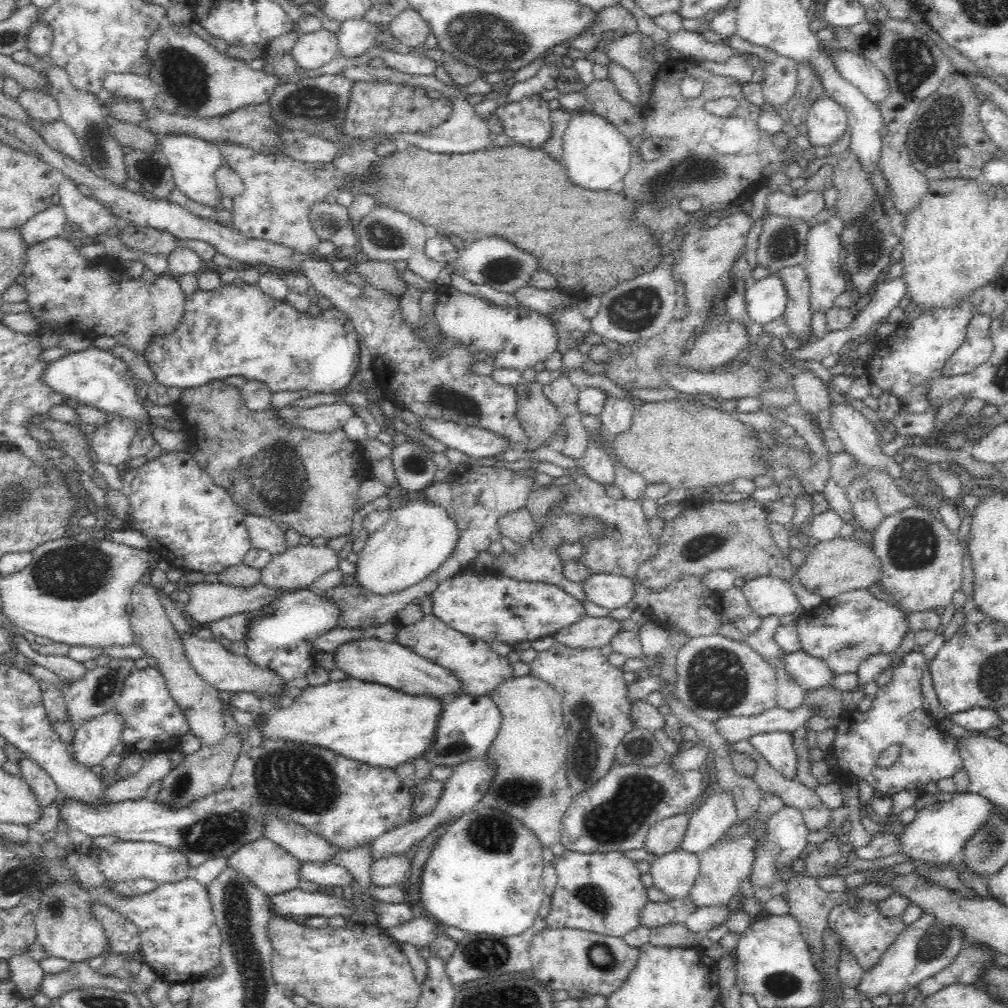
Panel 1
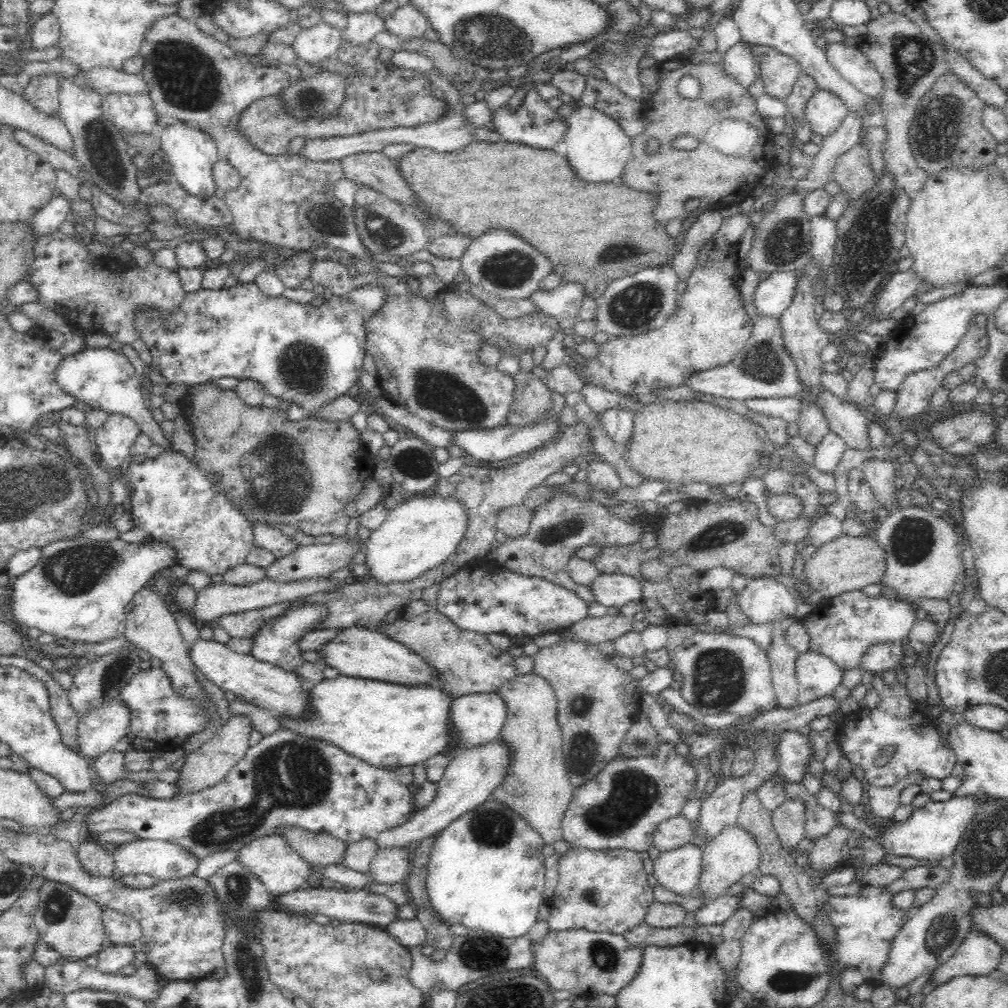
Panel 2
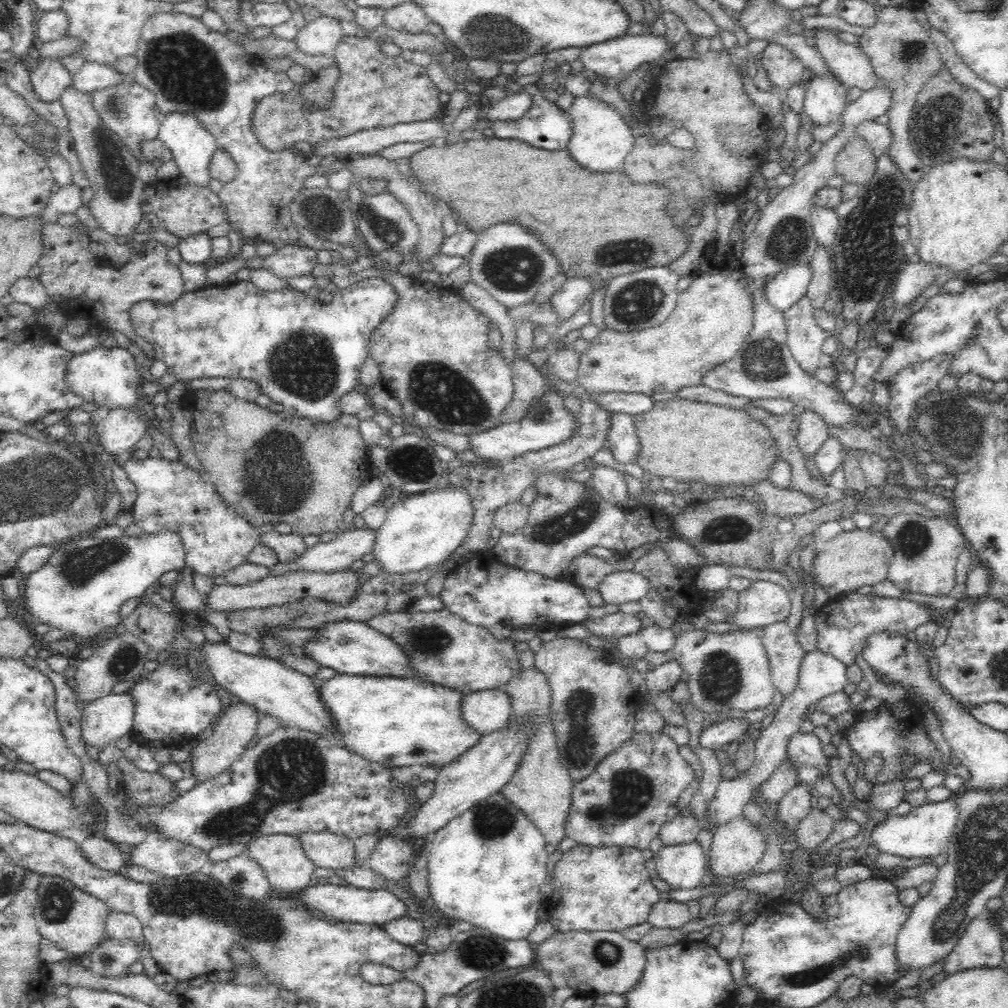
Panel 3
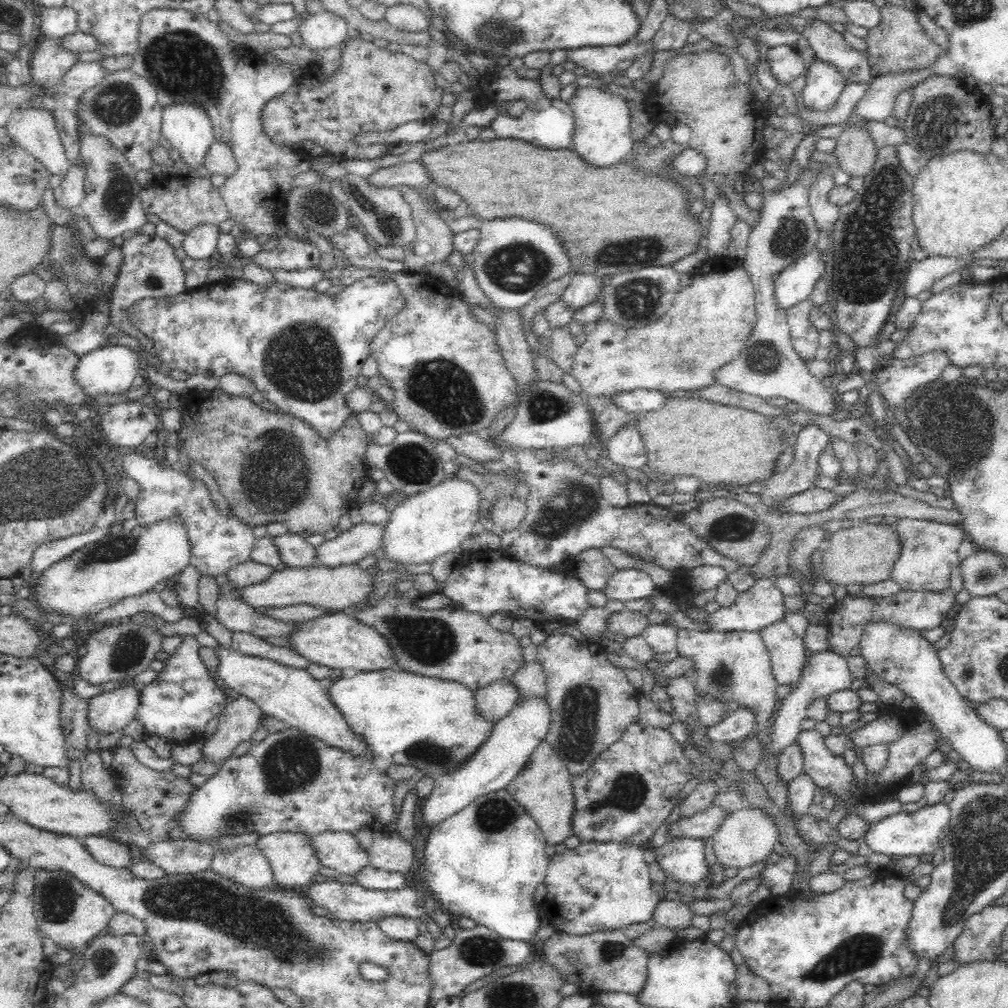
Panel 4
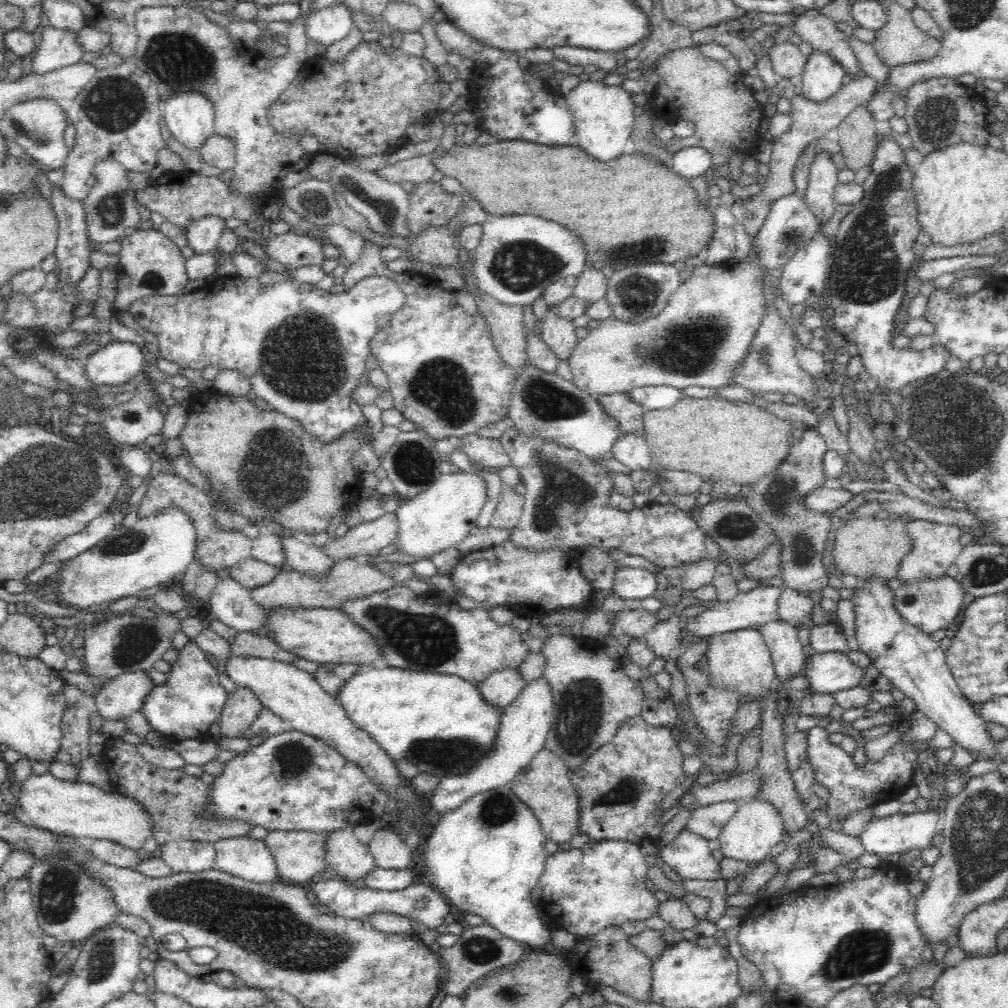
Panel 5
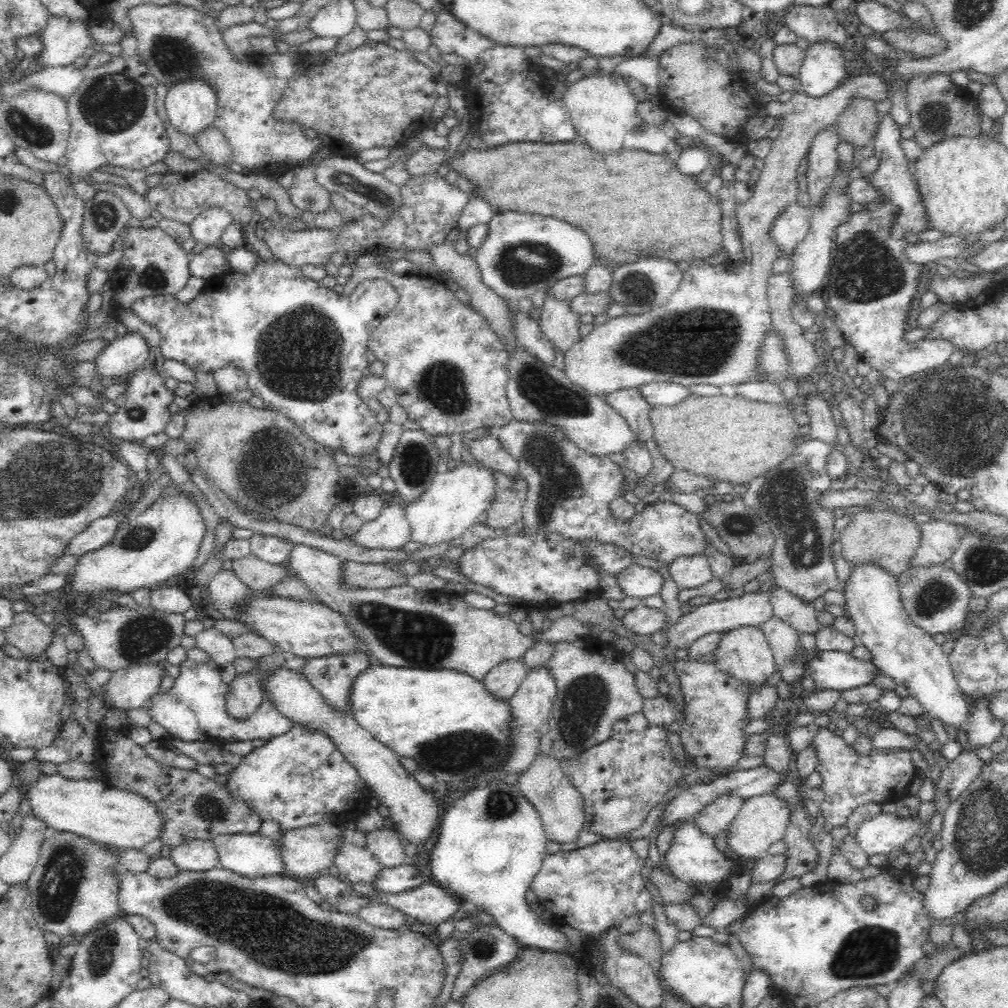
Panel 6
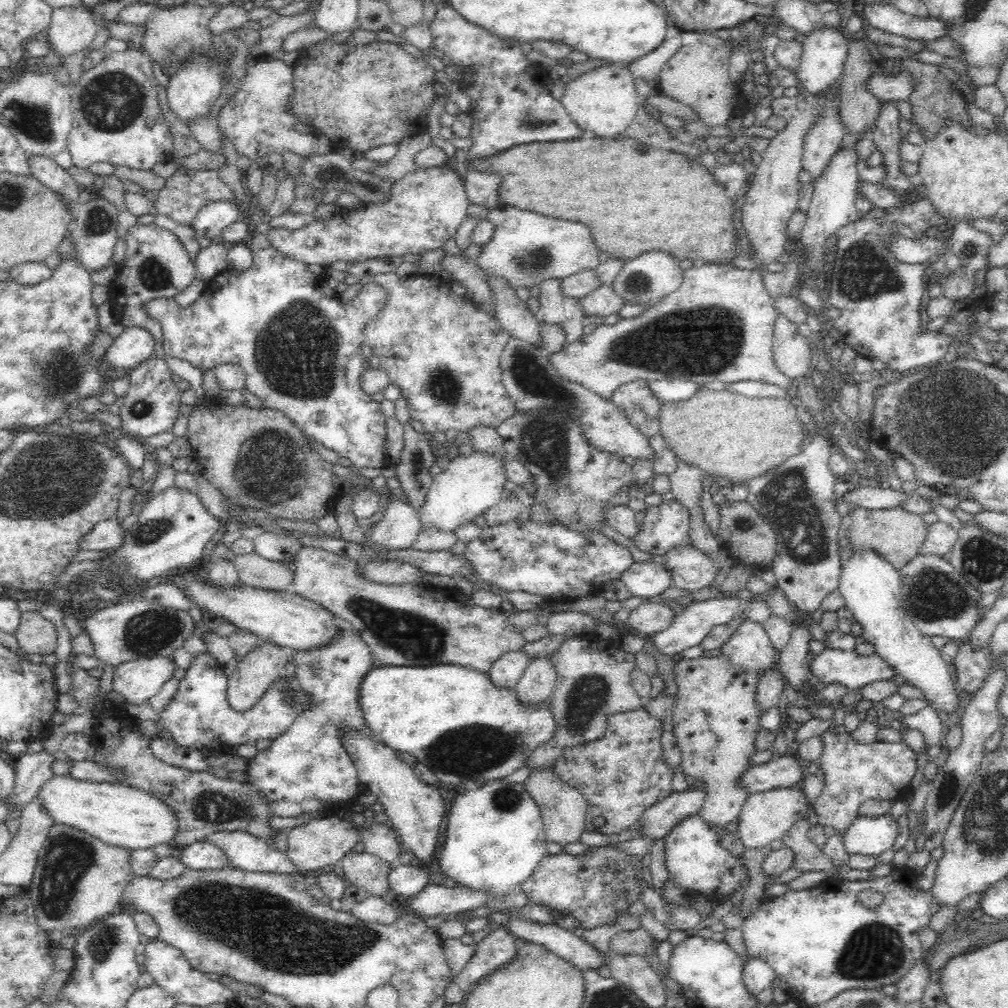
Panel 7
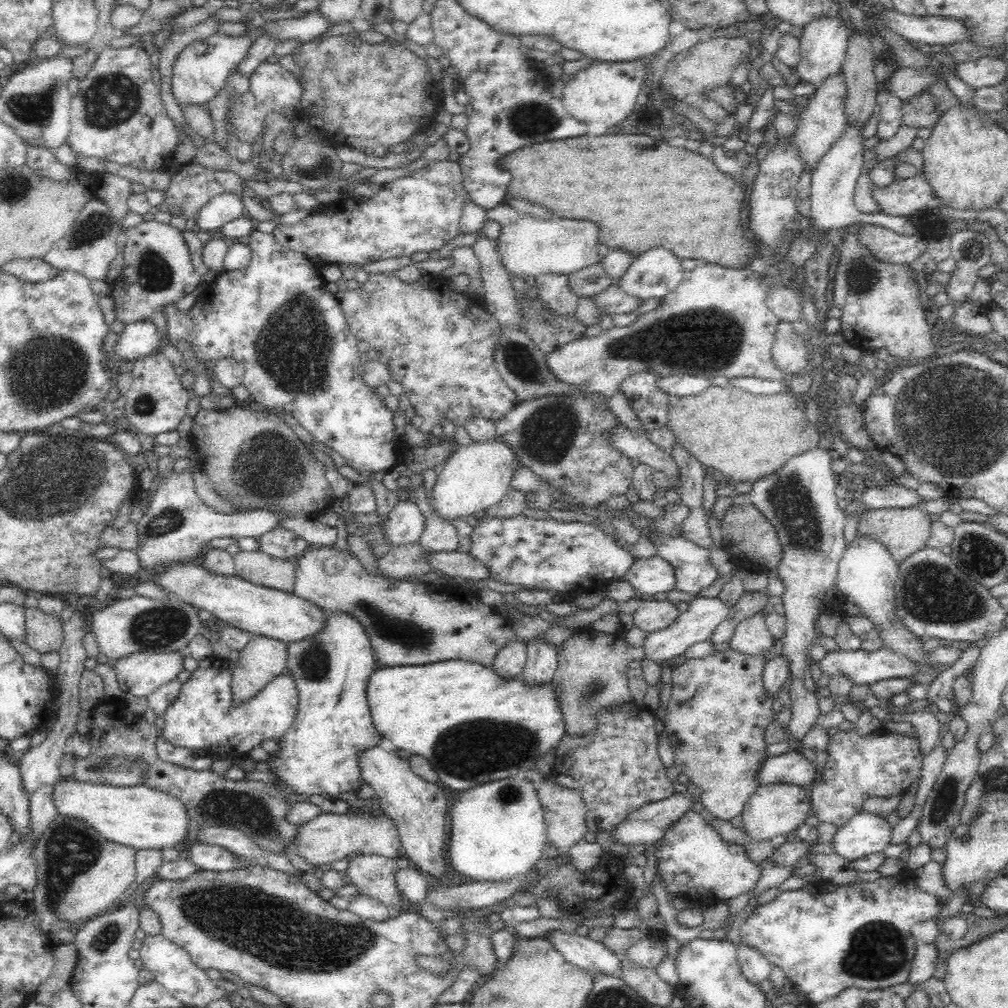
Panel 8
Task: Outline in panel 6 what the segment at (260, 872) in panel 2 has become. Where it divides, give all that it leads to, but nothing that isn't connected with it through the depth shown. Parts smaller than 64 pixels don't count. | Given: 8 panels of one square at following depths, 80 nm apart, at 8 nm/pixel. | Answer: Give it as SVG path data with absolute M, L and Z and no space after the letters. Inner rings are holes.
M322 823L308 825L306 828L279 829L279 838L273 839L273 842L274 846L278 842L276 848L283 857L284 872L282 874L298 880L311 881L321 870L332 866L332 860L335 858L336 851L339 850L342 827L336 823Z

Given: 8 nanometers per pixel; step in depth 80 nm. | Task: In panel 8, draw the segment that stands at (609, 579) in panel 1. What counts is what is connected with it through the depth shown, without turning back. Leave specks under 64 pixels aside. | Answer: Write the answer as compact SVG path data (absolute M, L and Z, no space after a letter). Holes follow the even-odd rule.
M660 555L652 558L635 559L634 564L623 574L636 591L636 596L647 599L658 593L668 593L675 589L674 569Z

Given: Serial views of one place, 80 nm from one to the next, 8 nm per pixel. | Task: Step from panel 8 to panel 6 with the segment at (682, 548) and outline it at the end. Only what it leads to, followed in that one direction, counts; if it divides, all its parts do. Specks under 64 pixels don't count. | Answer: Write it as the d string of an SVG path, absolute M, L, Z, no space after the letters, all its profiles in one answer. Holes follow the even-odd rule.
M706 555L680 557L668 565L669 574L678 588L694 589L713 580Z

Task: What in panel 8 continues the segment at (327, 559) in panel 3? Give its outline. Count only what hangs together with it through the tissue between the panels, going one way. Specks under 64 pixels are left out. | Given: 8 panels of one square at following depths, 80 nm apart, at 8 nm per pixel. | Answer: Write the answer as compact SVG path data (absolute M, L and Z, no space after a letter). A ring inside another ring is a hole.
M397 502L386 516L384 537L391 548L418 542L425 530L425 519L414 502Z

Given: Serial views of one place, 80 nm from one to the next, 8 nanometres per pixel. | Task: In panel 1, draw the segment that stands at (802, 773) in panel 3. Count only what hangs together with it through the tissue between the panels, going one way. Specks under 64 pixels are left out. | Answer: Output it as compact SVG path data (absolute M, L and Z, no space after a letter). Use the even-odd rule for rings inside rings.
M775 731L756 734L748 738L750 744L766 762L786 778L796 776L796 753L792 747L792 736L788 732Z

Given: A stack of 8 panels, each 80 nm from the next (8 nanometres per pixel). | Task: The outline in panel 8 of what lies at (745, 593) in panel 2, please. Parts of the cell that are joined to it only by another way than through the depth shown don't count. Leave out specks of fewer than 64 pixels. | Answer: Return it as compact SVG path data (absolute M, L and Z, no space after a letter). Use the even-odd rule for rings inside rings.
M694 598L685 612L679 613L674 624L666 628L656 630L656 632L647 632L643 649L645 650L645 658L653 663L661 665L674 658L675 656L684 655L684 651L688 646L697 642L708 641L712 631L720 622L726 620L731 613L732 604L724 604L720 598Z

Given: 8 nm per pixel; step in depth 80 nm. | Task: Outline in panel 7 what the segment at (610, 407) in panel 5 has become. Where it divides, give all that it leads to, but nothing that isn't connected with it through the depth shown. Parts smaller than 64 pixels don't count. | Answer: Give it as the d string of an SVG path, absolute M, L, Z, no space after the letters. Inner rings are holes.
M637 380L619 386L610 396L610 402L622 410L628 422L644 437L658 434L658 410L665 402L650 393L648 382Z

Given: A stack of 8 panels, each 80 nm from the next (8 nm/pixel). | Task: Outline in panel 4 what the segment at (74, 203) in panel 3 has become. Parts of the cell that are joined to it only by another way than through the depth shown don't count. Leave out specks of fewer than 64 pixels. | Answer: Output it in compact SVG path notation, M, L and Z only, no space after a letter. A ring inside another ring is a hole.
M80 158L78 164L71 165L62 182L53 190L56 204L64 210L78 210L86 198L84 181L86 173Z

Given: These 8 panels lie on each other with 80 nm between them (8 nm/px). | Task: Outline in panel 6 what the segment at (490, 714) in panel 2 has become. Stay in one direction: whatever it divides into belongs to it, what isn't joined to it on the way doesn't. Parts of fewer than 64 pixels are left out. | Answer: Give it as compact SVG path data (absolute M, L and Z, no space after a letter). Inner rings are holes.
M523 659L507 660L497 664L482 681L493 697L508 701L515 695L527 674Z

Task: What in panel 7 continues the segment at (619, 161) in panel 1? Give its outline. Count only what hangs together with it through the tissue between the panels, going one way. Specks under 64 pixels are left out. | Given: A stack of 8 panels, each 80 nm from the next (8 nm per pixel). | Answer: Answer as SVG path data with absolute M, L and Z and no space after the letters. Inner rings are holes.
M620 64L595 68L572 80L565 80L561 104L580 129L582 137L591 139L620 139L634 122L641 97L634 88L634 75Z

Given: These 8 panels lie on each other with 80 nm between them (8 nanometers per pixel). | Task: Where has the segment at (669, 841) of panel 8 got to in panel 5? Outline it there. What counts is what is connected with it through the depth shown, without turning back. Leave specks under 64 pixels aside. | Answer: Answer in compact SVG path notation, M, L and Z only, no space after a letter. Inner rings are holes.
M682 829L666 846L657 847L655 853L684 880L718 880L720 864L712 858L704 837Z

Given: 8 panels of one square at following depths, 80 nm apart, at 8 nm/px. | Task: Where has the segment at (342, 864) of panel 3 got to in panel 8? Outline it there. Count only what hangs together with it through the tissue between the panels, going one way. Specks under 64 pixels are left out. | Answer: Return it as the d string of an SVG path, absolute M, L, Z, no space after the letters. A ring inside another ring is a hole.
M353 855L347 859L344 875L349 876L351 884L366 895L385 904L392 917L398 916L407 902L396 888L395 872L398 871L396 859L378 855Z

